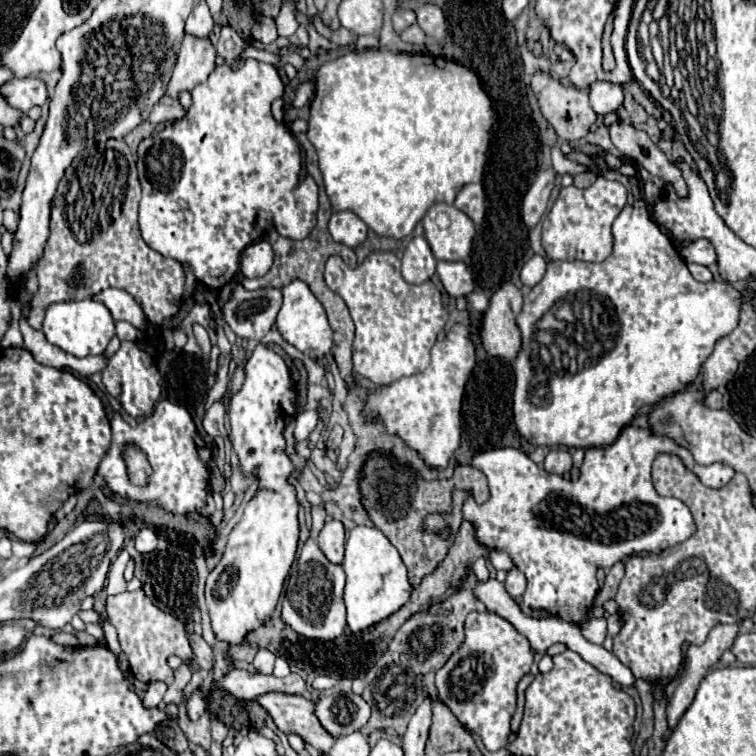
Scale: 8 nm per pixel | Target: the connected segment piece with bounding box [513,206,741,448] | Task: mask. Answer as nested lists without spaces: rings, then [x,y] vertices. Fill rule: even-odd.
[[[625,206],[623,212],[615,218],[613,228],[613,250],[611,256],[603,262],[549,262],[543,280],[531,288],[525,296],[523,310],[515,318],[521,330],[521,350],[513,362],[515,370],[515,392],[513,392],[513,414],[517,432],[535,446],[567,446],[567,448],[601,448],[615,442],[619,432],[633,420],[633,416],[643,406],[653,406],[661,398],[675,394],[689,386],[699,372],[699,366],[707,360],[713,352],[713,346],[719,338],[727,336],[735,330],[739,322],[739,308],[741,308],[741,294],[727,282],[709,284],[697,282],[687,264],[681,260],[677,250],[673,248],[671,240],[659,230],[653,222],[647,208]],[[577,290],[591,290],[611,300],[615,306],[615,314],[619,318],[619,330],[615,348],[599,358],[587,370],[577,372],[575,376],[557,376],[547,370],[535,374],[539,366],[537,360],[531,358],[531,336],[535,332],[537,320],[543,318],[551,306],[561,300],[563,296],[577,292]],[[543,384],[545,390],[537,390],[535,386]]]

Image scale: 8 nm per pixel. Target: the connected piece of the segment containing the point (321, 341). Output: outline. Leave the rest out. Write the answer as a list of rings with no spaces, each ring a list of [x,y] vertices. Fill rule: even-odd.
[[[293,280],[289,286],[283,288],[283,306],[277,316],[277,330],[289,344],[293,344],[297,350],[301,350],[305,356],[309,356],[313,360],[323,358],[331,352],[333,332],[329,328],[325,308],[323,308],[323,304],[319,304],[319,300],[313,296],[313,292],[307,288],[307,284],[303,284],[301,280]]]

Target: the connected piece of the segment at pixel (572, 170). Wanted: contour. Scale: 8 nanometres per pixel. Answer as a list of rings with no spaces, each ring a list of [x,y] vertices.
[[[559,146],[551,148],[551,160],[554,170],[561,175],[567,173],[574,177],[587,170],[585,166],[567,159]]]

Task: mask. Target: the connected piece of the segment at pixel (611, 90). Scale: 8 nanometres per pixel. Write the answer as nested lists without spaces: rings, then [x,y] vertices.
[[[595,82],[589,86],[589,102],[599,116],[615,112],[623,104],[623,88],[613,82]]]

